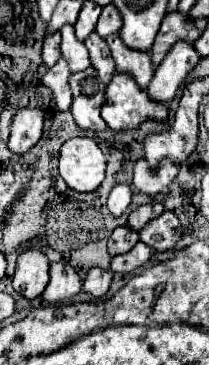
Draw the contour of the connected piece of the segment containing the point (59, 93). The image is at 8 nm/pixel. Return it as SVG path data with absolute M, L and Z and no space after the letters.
M59 58L57 64L53 68L47 70L47 74L43 76L43 84L53 92L55 100L57 100L57 108L59 110L69 110L71 106L71 88L69 88L69 64L67 58Z

